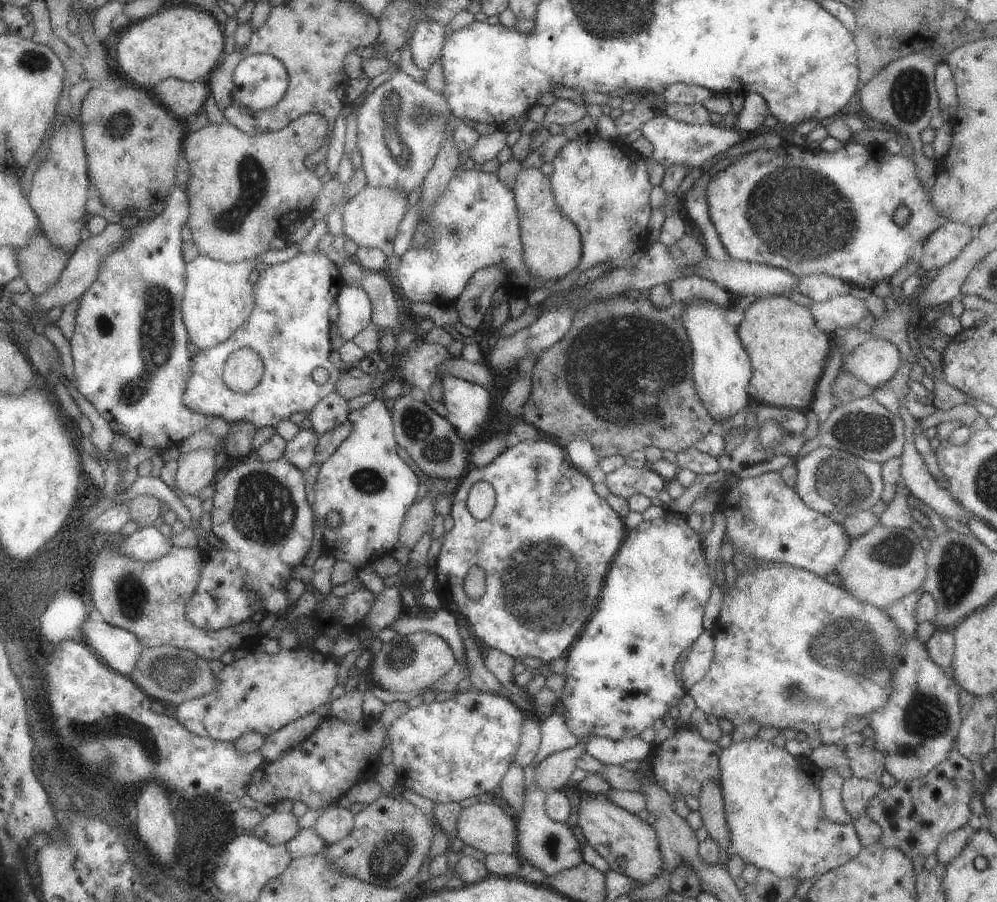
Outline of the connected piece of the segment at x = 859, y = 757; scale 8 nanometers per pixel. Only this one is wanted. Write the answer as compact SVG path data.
M862 745L849 754L850 774L859 779L878 781L885 770L884 755L875 747Z

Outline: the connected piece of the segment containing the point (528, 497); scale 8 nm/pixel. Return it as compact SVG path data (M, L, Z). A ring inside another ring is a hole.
M524 440L520 441L515 446L508 447L494 462L484 466L484 468L476 468L471 466L465 473L465 476L460 480L457 486L456 492L451 496L452 507L450 510L450 516L454 520L454 526L442 538L441 553L435 561L434 571L436 575L436 582L434 592L438 594L441 601L441 608L453 612L459 618L463 618L469 624L469 629L474 639L483 647L483 649L497 649L500 652L506 652L512 656L512 658L540 658L547 664L555 658L565 656L570 647L576 642L576 638L581 635L584 630L584 626L590 618L590 614L594 614L595 610L592 610L596 606L596 600L598 600L600 594L600 588L606 580L606 575L610 570L610 565L613 564L614 556L616 552L620 550L622 541L628 534L628 528L623 522L623 518L618 515L611 507L605 498L601 498L594 491L594 483L585 475L577 466L574 466L567 458L565 451L553 444L548 440ZM484 481L488 482L494 487L495 490L495 504L492 508L492 514L484 520L476 520L470 511L466 508L467 496L470 489L476 482ZM558 556L562 556L566 562L570 562L570 566L574 566L574 572L572 572L572 580L568 580L568 566L562 566L558 568ZM480 566L484 570L484 576L486 576L486 592L484 596L480 598L468 598L462 584L464 584L464 578L468 574L468 570L472 567Z

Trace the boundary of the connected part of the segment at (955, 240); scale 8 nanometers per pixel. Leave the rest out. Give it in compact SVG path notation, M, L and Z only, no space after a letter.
M944 220L940 228L934 230L922 244L921 254L916 260L920 264L920 273L940 270L950 261L956 260L974 233L975 230L966 224Z

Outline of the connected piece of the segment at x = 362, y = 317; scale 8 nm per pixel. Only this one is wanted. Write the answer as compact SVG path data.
M344 286L336 298L338 304L338 334L344 342L350 341L358 332L371 324L374 308L368 294L360 287Z

